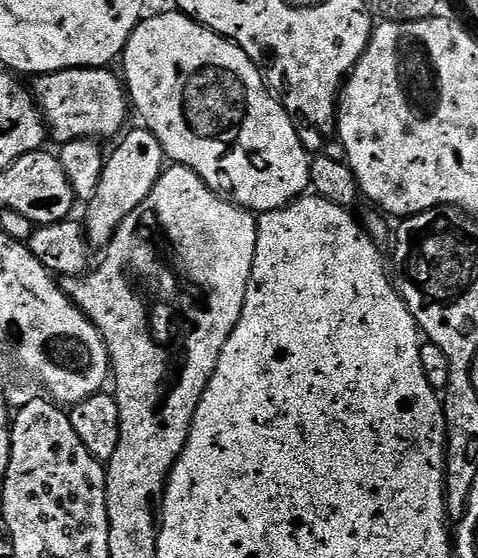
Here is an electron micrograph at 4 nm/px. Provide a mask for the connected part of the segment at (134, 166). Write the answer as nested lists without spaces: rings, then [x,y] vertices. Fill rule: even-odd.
[[[144,126],[128,129],[123,141],[113,152],[106,157],[102,170],[101,182],[97,186],[97,195],[87,203],[84,231],[88,241],[94,247],[103,248],[110,245],[115,231],[137,205],[141,204],[153,190],[154,184],[165,169],[166,154],[161,148],[160,141]]]

